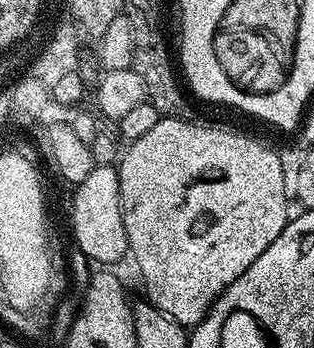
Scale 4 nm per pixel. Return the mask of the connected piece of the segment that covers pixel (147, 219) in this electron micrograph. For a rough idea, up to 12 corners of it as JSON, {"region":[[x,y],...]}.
{"region":[[162,117],[117,166],[144,297],[186,328],[291,217],[280,156]]}

